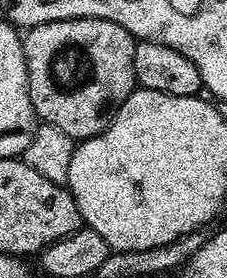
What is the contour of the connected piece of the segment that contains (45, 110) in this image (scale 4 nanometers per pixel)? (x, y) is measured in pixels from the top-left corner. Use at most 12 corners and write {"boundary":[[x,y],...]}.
{"boundary":[[112,20],[26,29],[36,117],[76,142],[137,87]]}

